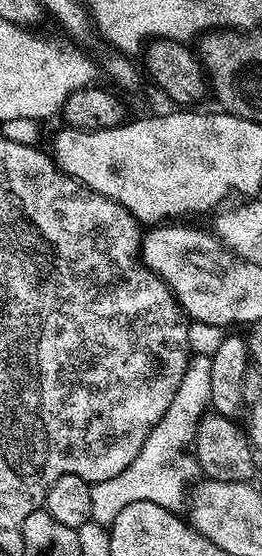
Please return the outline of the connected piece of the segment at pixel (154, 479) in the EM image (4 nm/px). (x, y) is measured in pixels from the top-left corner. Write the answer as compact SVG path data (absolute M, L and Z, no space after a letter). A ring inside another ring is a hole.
M191 356L188 367L184 371L184 379L180 379L180 387L168 403L168 411L152 427L148 439L144 439L144 447L140 447L140 455L120 471L112 479L95 481L91 484L92 521L107 527L114 524L116 515L128 503L151 501L160 503L160 507L175 511L183 508L184 498L188 493L186 480L193 473L199 472L198 463L190 452L194 444L196 427L199 419L210 409L212 399L212 359L210 356ZM183 496L183 497L182 497Z

